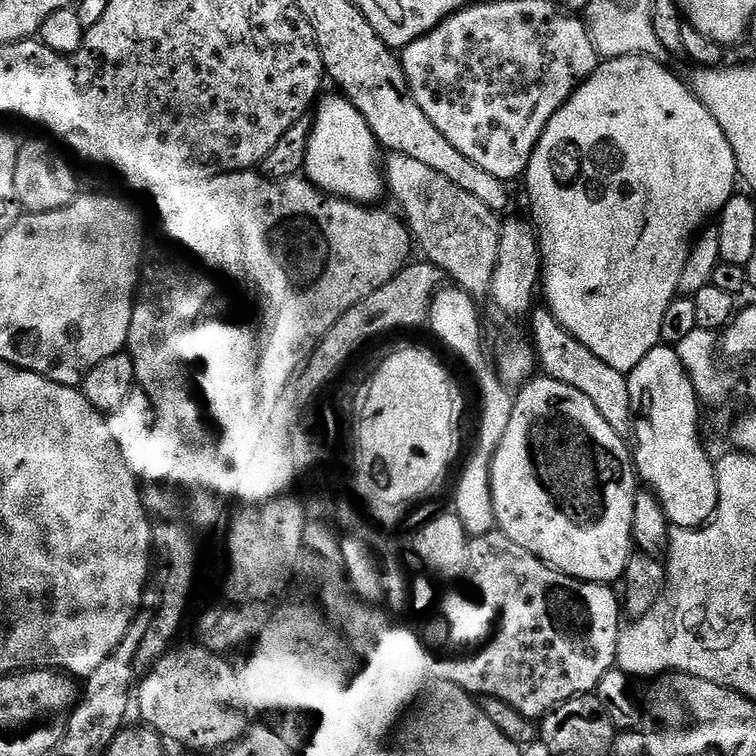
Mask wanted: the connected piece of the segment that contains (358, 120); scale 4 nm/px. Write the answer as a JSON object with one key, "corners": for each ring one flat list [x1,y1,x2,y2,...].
{"corners":[[325,95,319,101,320,118,316,124,314,122,308,147,307,179,329,196,341,196,344,200,352,200,365,206,375,205,379,201,376,199,386,192,385,173,383,176,376,165,376,135,366,118,347,96,335,95]]}

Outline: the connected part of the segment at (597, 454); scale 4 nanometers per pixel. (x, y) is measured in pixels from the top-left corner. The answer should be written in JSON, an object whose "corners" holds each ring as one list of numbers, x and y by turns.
{"corners":[[533,378,523,385,515,393,512,406,512,425,508,427,503,441,498,449,492,465,492,492,494,509,496,511,495,521,498,523,499,531,510,537,518,546,530,550,543,564,550,568,563,572,566,576,573,576,576,580,583,580,586,584,615,585,623,577,628,559,634,554,634,529,636,527,636,484,638,485,638,473,634,459,633,449,630,447,621,433,606,422,602,414,598,414,598,406,582,394,582,390,574,390,574,386,566,386,566,382,558,382,551,378]]}

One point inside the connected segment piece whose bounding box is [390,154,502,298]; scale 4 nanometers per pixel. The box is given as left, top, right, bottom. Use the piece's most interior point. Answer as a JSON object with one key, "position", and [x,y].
{"position":[461,235]}

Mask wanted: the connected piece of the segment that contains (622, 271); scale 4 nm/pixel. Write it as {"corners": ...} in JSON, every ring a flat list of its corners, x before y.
{"corners":[[623,56,617,60,604,60,597,67,589,80,584,81,554,114,552,121,540,139,531,162,528,164,526,181,528,180,528,200,532,203,534,227,538,233,540,255,542,257,542,296,545,296,547,307,553,316,568,333,586,350,598,354,606,366,614,366,614,370,631,374,639,364,661,343,662,318,666,318,666,310,672,300,677,299,680,286,680,275,688,261,698,233,705,227,708,219,719,217,728,199,737,191,738,169,736,155,714,114,706,110,704,103,696,97,691,87,684,84,668,68,660,65,659,59,651,56]]}

